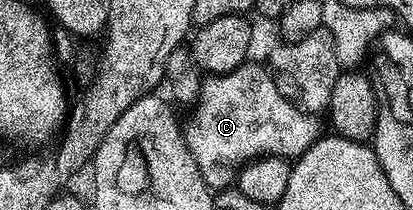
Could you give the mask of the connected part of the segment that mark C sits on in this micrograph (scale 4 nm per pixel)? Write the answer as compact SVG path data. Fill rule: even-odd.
M246 61L234 71L209 75L202 82L198 93L195 102L197 112L194 113L193 120L184 124L185 144L191 149L191 157L195 157L195 165L199 165L199 173L210 189L228 188L236 180L238 171L258 157L277 155L281 159L296 160L319 138L317 123L313 120L316 118L282 95L270 72L264 66L261 67L256 67L252 61Z

